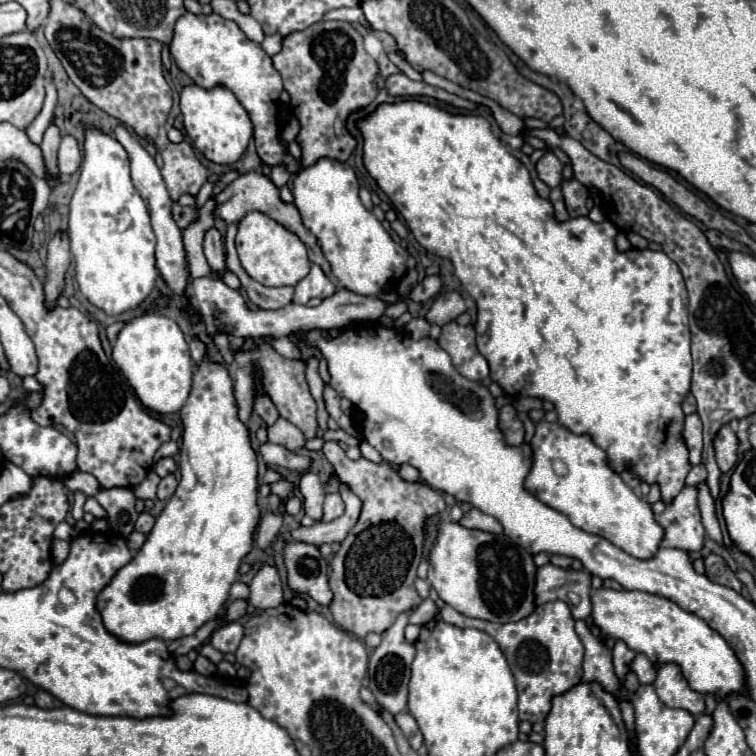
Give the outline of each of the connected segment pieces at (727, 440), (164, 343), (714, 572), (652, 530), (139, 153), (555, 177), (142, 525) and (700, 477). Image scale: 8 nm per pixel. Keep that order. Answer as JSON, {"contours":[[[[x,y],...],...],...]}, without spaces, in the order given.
{"contours":[[[[723,425],[713,441],[713,449],[715,449],[715,457],[717,457],[717,465],[719,469],[725,473],[729,469],[733,469],[735,461],[737,461],[737,437],[735,433],[729,429],[729,425]]],[[[149,311],[141,317],[135,317],[131,323],[125,323],[113,345],[112,359],[123,371],[145,409],[157,413],[175,413],[187,401],[191,391],[193,361],[189,355],[189,345],[173,319]]],[[[711,553],[711,555],[705,557],[705,575],[707,575],[711,581],[721,583],[721,585],[731,587],[731,589],[735,589],[735,591],[741,593],[741,581],[739,581],[739,579],[735,577],[735,573],[727,567],[725,559],[719,557],[719,555],[715,555],[715,553]]],[[[539,421],[531,447],[533,469],[525,487],[539,501],[565,513],[575,527],[607,539],[637,559],[651,559],[659,551],[665,529],[655,521],[651,505],[625,485],[621,475],[611,469],[607,453],[589,435],[577,435],[561,423]]],[[[117,127],[115,129],[115,139],[125,147],[125,151],[129,153],[129,159],[131,159],[131,179],[133,179],[133,185],[135,189],[139,191],[139,195],[143,197],[145,205],[147,205],[147,211],[151,215],[151,225],[153,225],[153,231],[155,231],[155,237],[157,237],[157,249],[155,249],[155,257],[157,257],[157,269],[163,277],[163,281],[167,283],[169,291],[175,295],[175,297],[183,297],[183,293],[187,293],[187,287],[189,287],[189,269],[187,269],[187,253],[185,253],[185,245],[183,245],[183,233],[181,229],[175,225],[175,219],[171,217],[171,207],[173,207],[173,201],[167,193],[167,187],[165,187],[165,181],[159,173],[159,167],[155,163],[155,159],[145,151],[143,145],[139,145],[125,127]]],[[[547,151],[539,161],[537,161],[537,175],[543,183],[547,183],[549,187],[559,187],[563,177],[561,177],[561,171],[563,171],[563,165],[561,161],[551,153]]],[[[141,513],[139,519],[137,519],[137,523],[135,523],[135,531],[149,533],[151,527],[153,527],[153,523],[155,523],[155,517],[153,517],[153,515],[149,515],[149,513]]],[[[697,465],[697,467],[693,467],[693,469],[689,471],[689,475],[687,475],[687,479],[685,479],[685,485],[697,485],[699,481],[705,481],[705,477],[707,477],[705,467],[703,467],[703,465]]]]}

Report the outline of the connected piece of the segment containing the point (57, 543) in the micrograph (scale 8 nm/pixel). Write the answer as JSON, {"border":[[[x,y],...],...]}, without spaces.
{"border":[[[53,539],[53,547],[51,547],[51,557],[53,557],[53,565],[61,565],[67,559],[67,553],[71,549],[69,541],[61,541],[61,539]]]}

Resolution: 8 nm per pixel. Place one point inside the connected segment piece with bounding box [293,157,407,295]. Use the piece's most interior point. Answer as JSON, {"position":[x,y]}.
{"position":[364,259]}

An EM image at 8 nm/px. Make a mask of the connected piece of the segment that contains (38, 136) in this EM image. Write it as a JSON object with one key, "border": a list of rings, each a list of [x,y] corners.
{"border":[[[47,81],[47,97],[45,97],[43,109],[41,109],[41,113],[35,117],[35,121],[33,121],[33,123],[25,129],[27,137],[29,137],[35,145],[39,145],[39,143],[41,143],[43,133],[45,133],[47,125],[51,123],[55,103],[57,103],[57,91],[55,91],[55,85],[53,85],[53,81]]]}

